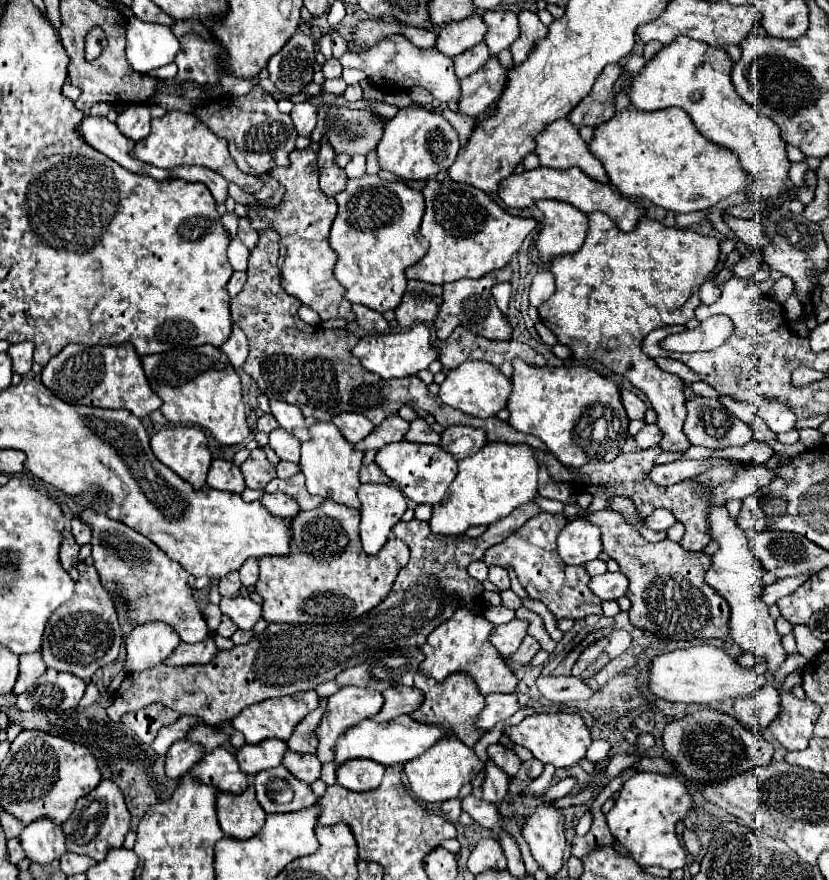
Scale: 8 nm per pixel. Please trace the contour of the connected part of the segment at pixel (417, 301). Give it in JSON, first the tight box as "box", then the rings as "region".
{"box":[395,280,443,328],"region":[[[409,280],[407,290],[403,294],[401,304],[395,308],[395,316],[399,326],[409,328],[415,320],[419,322],[433,322],[437,318],[439,306],[443,302],[441,298],[443,288],[435,284],[423,284],[419,280]]]}

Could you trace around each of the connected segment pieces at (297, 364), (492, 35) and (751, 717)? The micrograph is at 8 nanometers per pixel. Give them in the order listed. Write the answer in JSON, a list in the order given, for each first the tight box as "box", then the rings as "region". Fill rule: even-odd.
[{"box":[231,230,525,442],"region":[[[261,230],[259,242],[249,256],[247,282],[243,290],[231,300],[233,322],[237,322],[249,338],[249,356],[243,364],[243,370],[257,382],[259,390],[267,394],[269,400],[295,404],[307,418],[315,418],[317,422],[331,420],[335,414],[341,412],[361,412],[375,426],[381,424],[387,416],[395,414],[401,406],[409,404],[429,412],[443,428],[451,424],[475,426],[485,430],[487,442],[525,442],[525,434],[519,434],[497,416],[481,420],[443,406],[443,402],[439,402],[439,398],[431,394],[427,390],[427,384],[421,382],[417,376],[383,380],[377,374],[367,372],[361,362],[351,356],[351,348],[359,342],[355,334],[347,330],[323,330],[321,326],[309,326],[297,316],[299,298],[287,294],[281,288],[277,258],[279,236],[273,230]]]},{"box":[483,10,519,54],"region":[[[493,10],[493,12],[485,12],[483,20],[489,28],[485,34],[485,44],[489,46],[491,54],[499,54],[519,38],[519,22],[515,12]]]},{"box":[733,684,781,732],"region":[[[765,684],[763,690],[755,692],[753,696],[735,700],[733,708],[741,722],[763,732],[781,714],[781,694],[775,686]]]}]

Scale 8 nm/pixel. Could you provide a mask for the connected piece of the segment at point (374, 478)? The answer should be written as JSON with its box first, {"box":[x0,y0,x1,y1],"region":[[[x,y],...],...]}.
{"box":[361,462,391,484],"region":[[[375,462],[367,464],[361,468],[361,482],[371,482],[371,484],[389,484],[391,480],[379,470]]]}

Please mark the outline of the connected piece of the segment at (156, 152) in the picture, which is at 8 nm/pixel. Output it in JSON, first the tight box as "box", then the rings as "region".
{"box":[133,110,263,194],"region":[[[179,110],[167,112],[163,118],[153,120],[151,134],[143,142],[135,144],[133,156],[141,162],[153,164],[157,168],[167,168],[167,170],[177,168],[177,166],[205,166],[209,170],[219,172],[227,182],[235,182],[239,188],[247,190],[249,194],[257,194],[263,186],[261,178],[249,176],[235,166],[235,162],[227,150],[227,142],[223,138],[215,136],[207,126],[203,126],[199,120],[195,120],[193,114],[179,112]]]}

